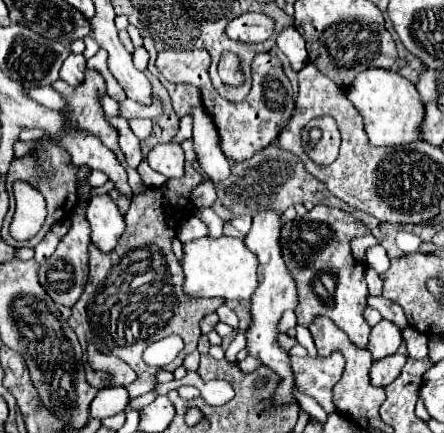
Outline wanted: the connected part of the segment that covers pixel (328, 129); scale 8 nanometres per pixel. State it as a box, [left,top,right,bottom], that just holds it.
[302,116,341,165]

